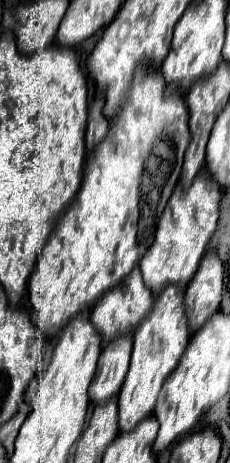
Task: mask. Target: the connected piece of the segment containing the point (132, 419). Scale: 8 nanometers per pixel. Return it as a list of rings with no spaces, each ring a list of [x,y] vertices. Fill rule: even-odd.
[[[167,287],[155,301],[153,311],[145,317],[145,321],[137,327],[133,337],[133,355],[131,355],[131,367],[125,377],[125,383],[119,393],[119,429],[121,433],[131,431],[137,427],[137,423],[145,417],[149,417],[155,409],[157,395],[169,377],[169,373],[177,367],[187,343],[189,343],[189,327],[185,317],[185,305],[183,305],[183,293],[175,287]]]

